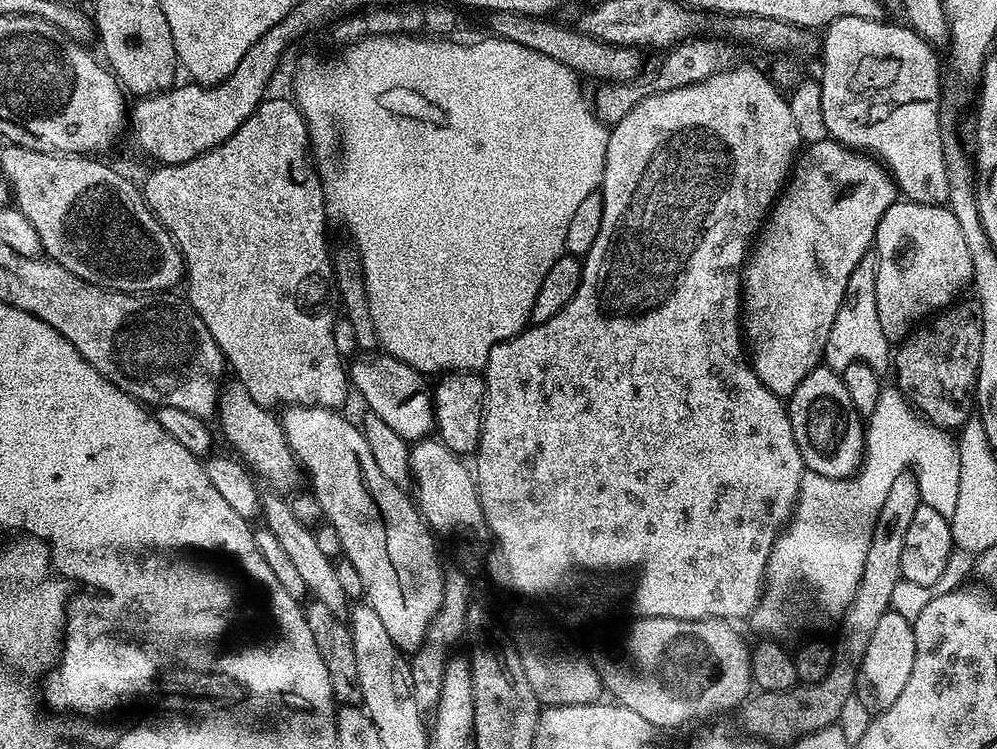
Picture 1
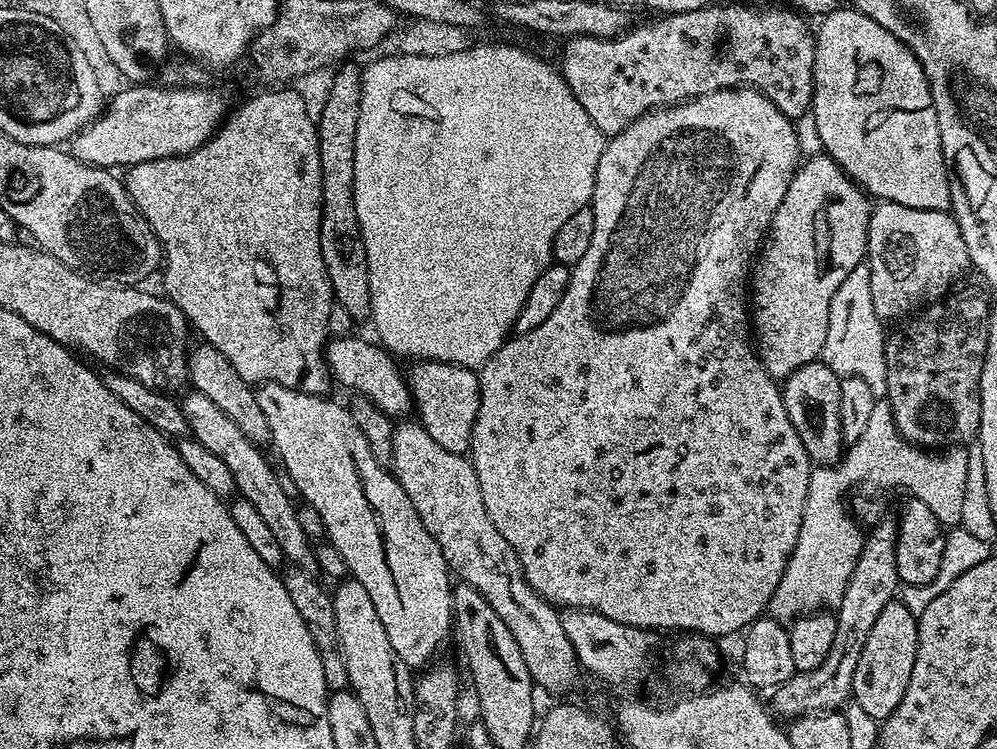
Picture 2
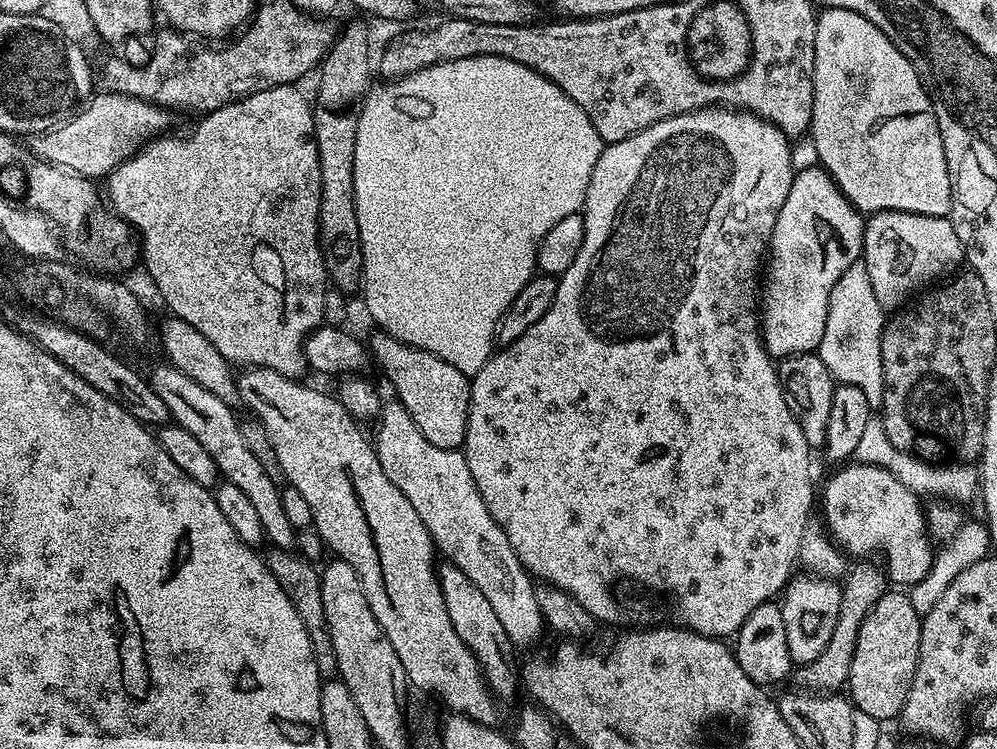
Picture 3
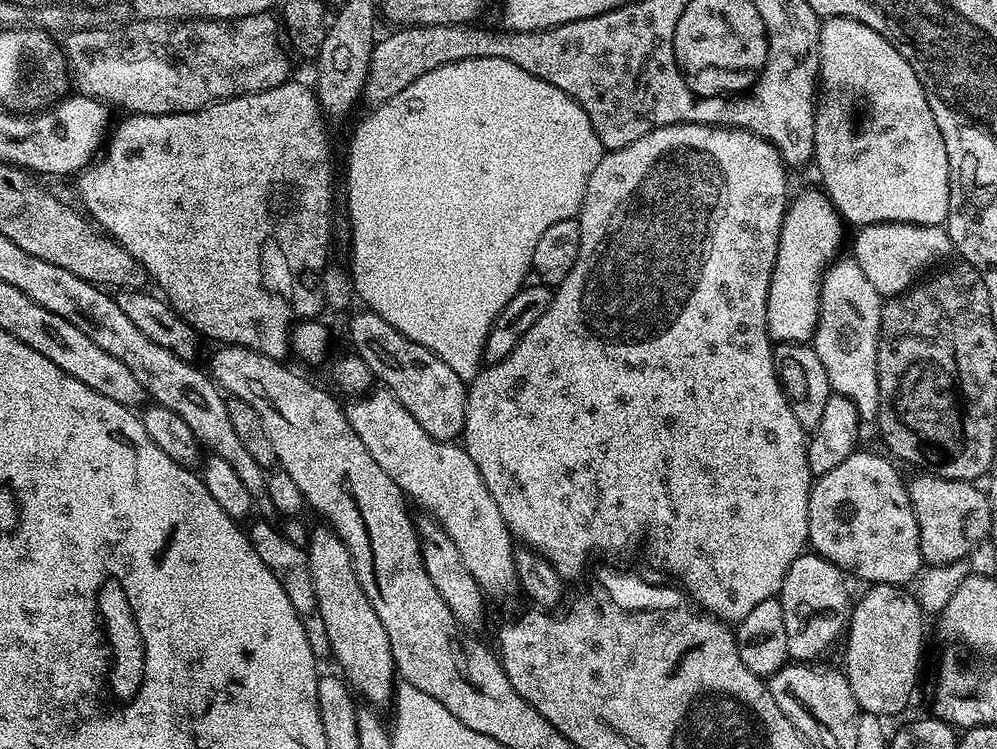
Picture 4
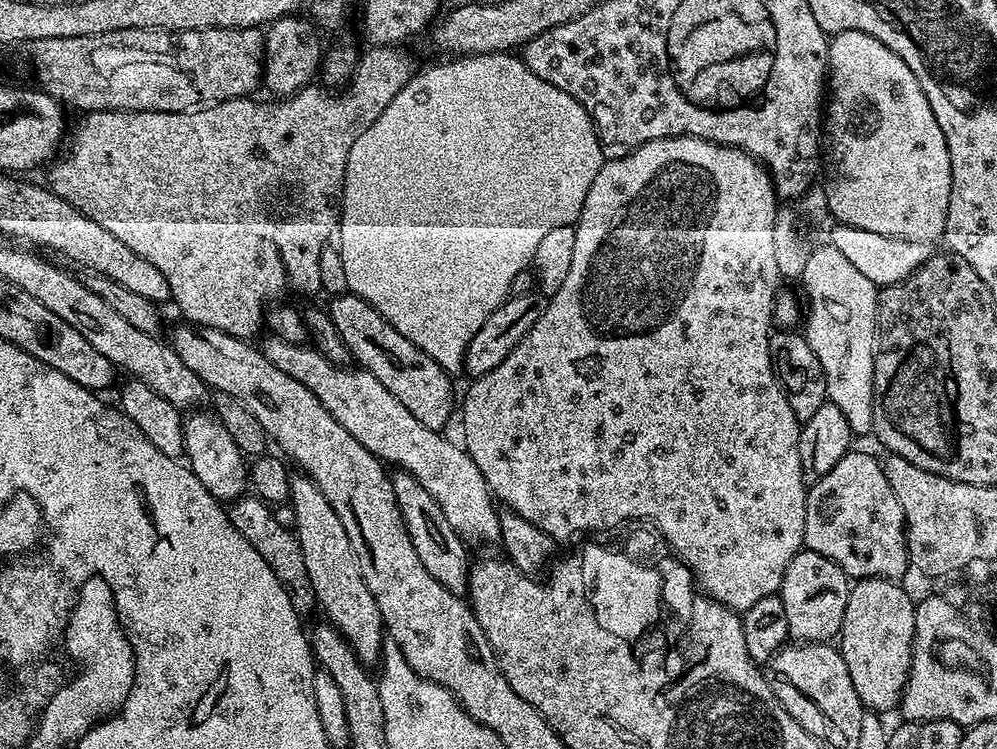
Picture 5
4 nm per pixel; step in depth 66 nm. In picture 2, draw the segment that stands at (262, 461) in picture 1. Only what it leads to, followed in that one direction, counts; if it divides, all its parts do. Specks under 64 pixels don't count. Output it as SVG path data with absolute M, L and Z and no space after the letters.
M200 342L197 348L195 345L189 351L188 376L191 387L206 394L206 398L210 398L210 402L214 402L214 406L218 406L218 410L222 410L222 414L226 414L226 418L230 418L230 422L234 422L234 426L242 430L246 439L251 440L257 446L269 443L270 426L266 422L266 414L262 414L262 406L258 406L258 398L253 385L241 378L238 370L230 366L227 358L214 345Z

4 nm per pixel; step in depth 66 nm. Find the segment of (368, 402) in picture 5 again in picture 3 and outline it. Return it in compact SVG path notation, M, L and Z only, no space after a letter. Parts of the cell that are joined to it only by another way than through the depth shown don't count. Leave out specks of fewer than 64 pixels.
M398 402L391 403L383 405L374 424L376 426L376 440L374 436L376 457L386 478L390 478L390 482L394 482L394 486L398 486L402 494L406 494L410 506L418 510L418 518L422 518L439 555L446 558L447 563L458 566L458 570L462 570L462 574L466 574L466 578L470 578L470 582L474 582L474 586L482 590L482 595L489 600L494 615L502 621L502 626L512 645L523 650L531 644L538 643L540 635L546 632L546 625L538 610L536 584L530 573L522 566L518 554L514 554L510 546L510 538L506 538L502 526L498 526L490 510L486 510L486 502L482 502L482 494L478 494L478 486L474 486L474 478L470 474L470 466L466 466L463 451L433 446L431 442L426 442L426 438L422 438L422 430L414 426L414 418L410 418L407 410Z

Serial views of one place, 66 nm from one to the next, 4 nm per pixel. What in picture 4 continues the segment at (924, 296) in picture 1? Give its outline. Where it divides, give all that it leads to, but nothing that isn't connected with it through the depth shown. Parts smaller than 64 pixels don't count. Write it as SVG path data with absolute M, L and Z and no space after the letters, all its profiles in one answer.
M865 224L857 232L860 233L856 236L855 262L862 266L862 274L874 282L874 290L878 290L882 298L907 292L925 275L923 272L931 264L954 252L947 227L939 224Z

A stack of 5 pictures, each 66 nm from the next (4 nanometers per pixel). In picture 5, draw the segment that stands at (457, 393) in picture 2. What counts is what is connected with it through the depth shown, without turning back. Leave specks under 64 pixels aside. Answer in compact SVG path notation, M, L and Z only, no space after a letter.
M333 295L330 302L332 305L327 305L326 311L341 332L342 341L349 348L353 361L374 374L374 378L378 378L378 382L382 382L382 386L386 386L386 390L390 390L390 394L394 394L394 398L398 398L398 402L402 402L402 406L406 406L422 426L430 426L430 430L443 433L452 416L452 407L458 404L458 396L452 393L453 377L442 370L430 354L418 350L410 338L402 338L392 323L382 318L382 314L378 314L378 310L374 310L374 306L367 304L361 296Z

